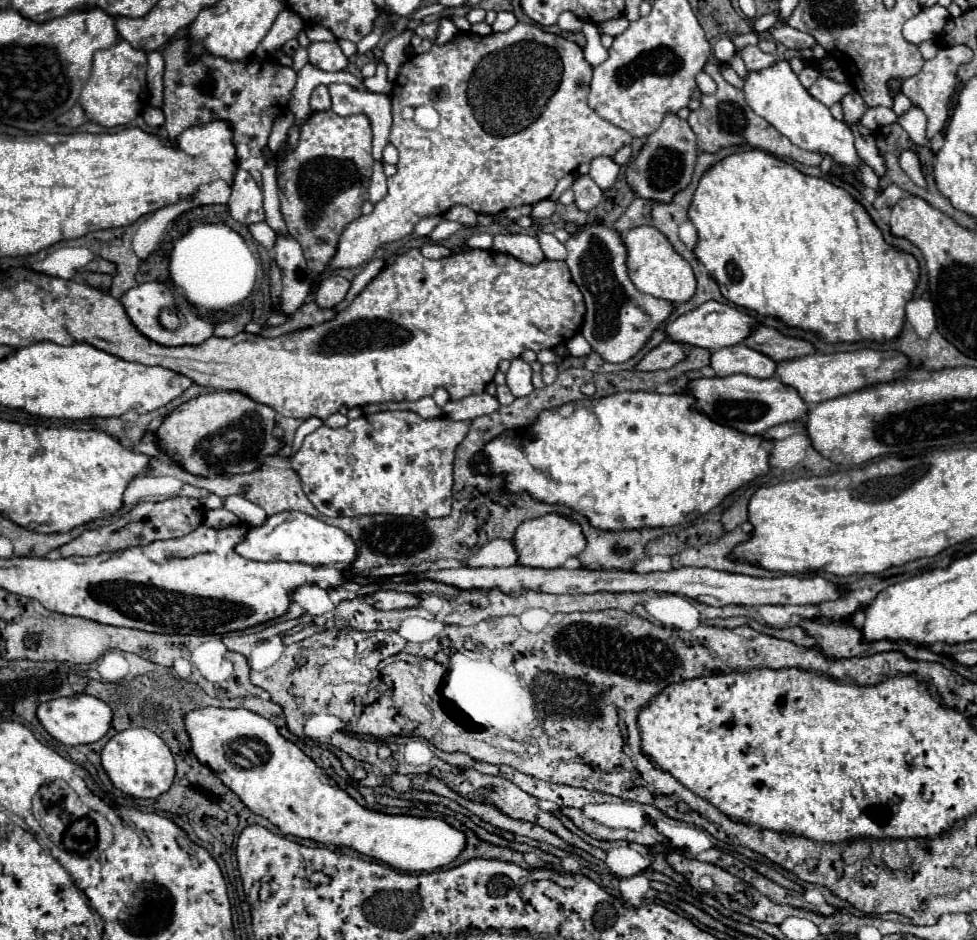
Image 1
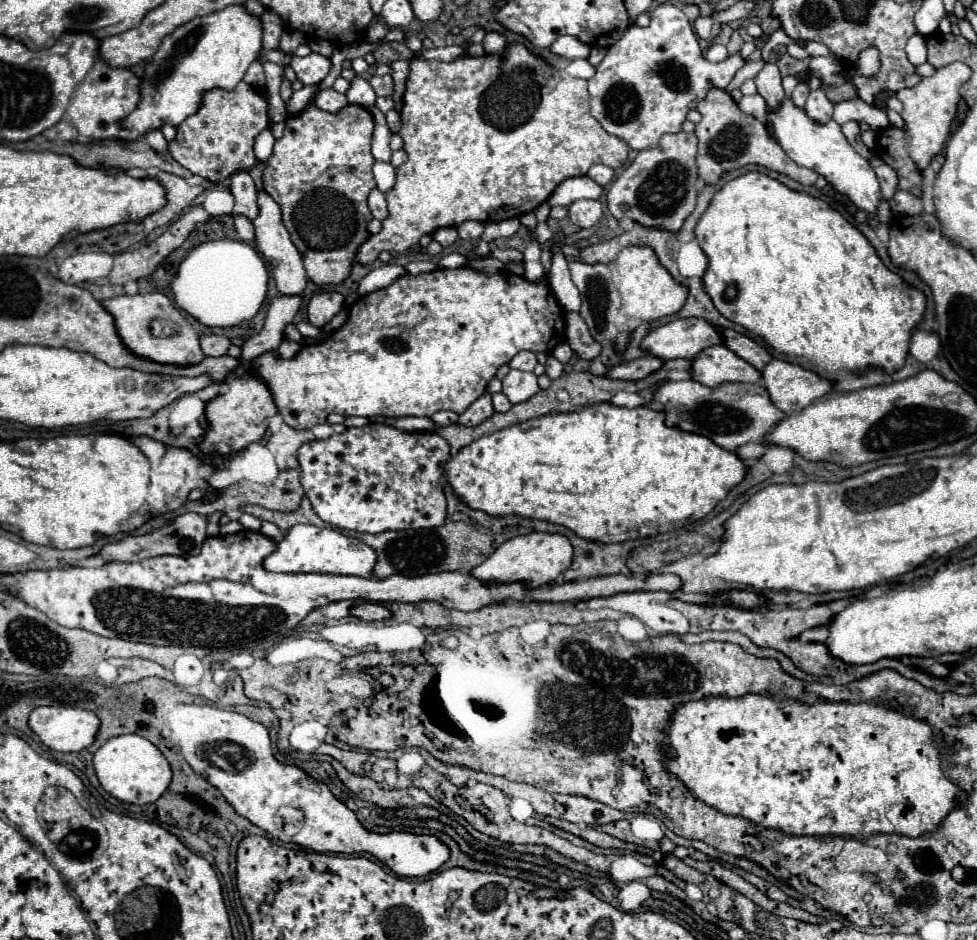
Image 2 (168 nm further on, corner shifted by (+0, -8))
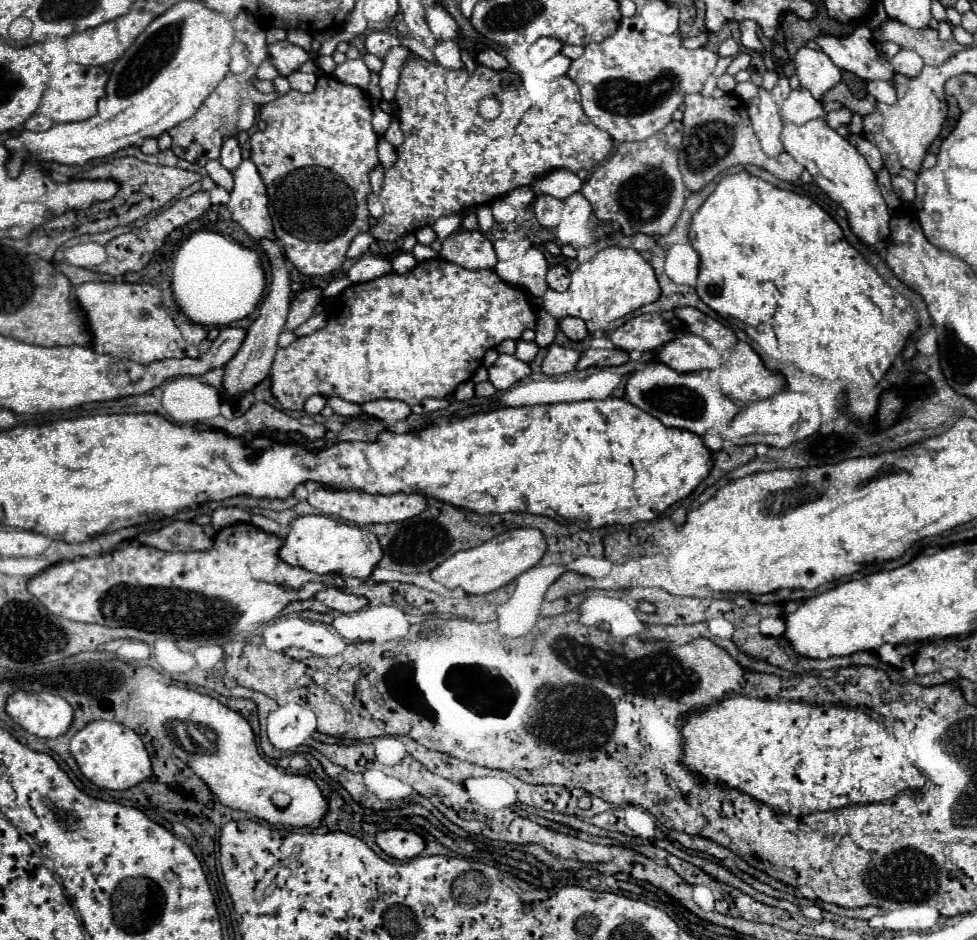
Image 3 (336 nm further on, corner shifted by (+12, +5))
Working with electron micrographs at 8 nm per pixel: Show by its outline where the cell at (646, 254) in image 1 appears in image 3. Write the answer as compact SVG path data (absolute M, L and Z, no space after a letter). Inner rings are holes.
M608 246L600 250L588 264L588 278L596 290L596 312L594 320L598 322L612 322L618 320L644 304L656 302L660 298L660 284L656 280L654 268L634 250L634 248L620 248Z

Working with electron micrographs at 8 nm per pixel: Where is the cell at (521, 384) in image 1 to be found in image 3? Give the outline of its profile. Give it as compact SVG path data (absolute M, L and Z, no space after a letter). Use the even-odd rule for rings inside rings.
M500 354L498 360L488 368L488 374L490 374L490 382L494 384L496 390L508 390L522 378L530 376L532 370L526 362L518 360L516 356Z

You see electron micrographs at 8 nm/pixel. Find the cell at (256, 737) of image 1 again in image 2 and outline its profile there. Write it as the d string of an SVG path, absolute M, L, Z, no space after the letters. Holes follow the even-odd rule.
M176 705L168 713L168 727L172 731L170 741L180 749L188 765L200 773L210 785L214 785L234 811L268 831L272 837L284 843L296 843L316 853L362 853L368 851L396 875L424 877L434 873L448 861L450 851L434 835L412 833L386 833L376 835L366 831L356 815L340 803L324 783L314 781L302 769L294 765L282 765L270 751L268 729L246 715L234 711L222 711L212 705ZM282 805L300 807L304 811L304 827L288 837L274 825L274 813Z

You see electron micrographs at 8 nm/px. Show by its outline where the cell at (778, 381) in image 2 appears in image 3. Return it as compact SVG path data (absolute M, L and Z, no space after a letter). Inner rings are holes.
M738 342L726 356L720 374L720 388L732 400L750 404L784 390L786 378L782 372L766 368L750 344Z

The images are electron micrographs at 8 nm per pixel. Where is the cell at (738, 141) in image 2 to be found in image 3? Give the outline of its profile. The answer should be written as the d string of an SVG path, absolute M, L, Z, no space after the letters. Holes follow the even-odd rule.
M688 94L686 100L686 110L684 110L684 146L680 150L680 172L684 176L684 184L688 186L690 192L696 192L698 188L706 186L716 178L720 172L736 166L736 164L754 164L760 166L780 180L790 180L796 182L804 168L786 152L782 152L776 158L768 158L762 148L758 138L752 132L750 118L746 112L746 106L740 98L726 94L722 98L708 98L702 94Z

